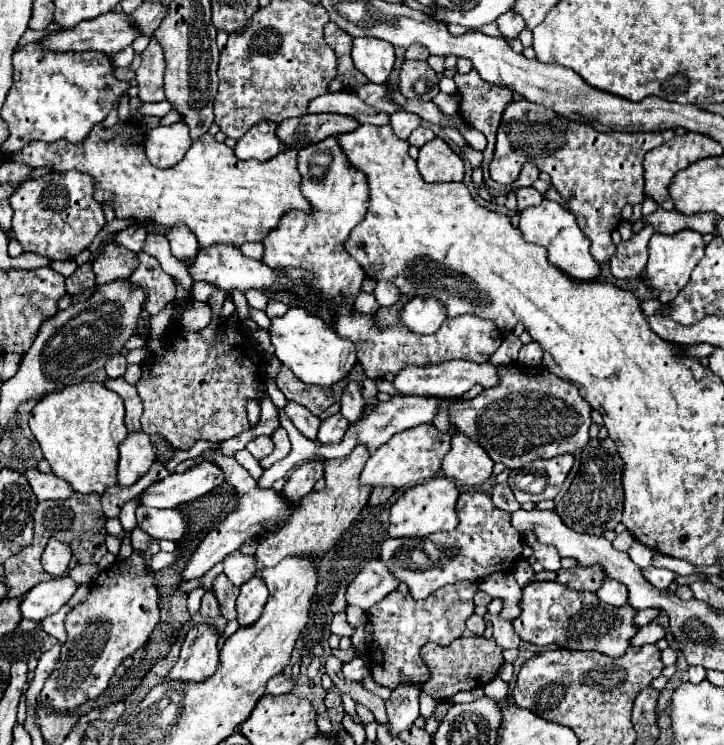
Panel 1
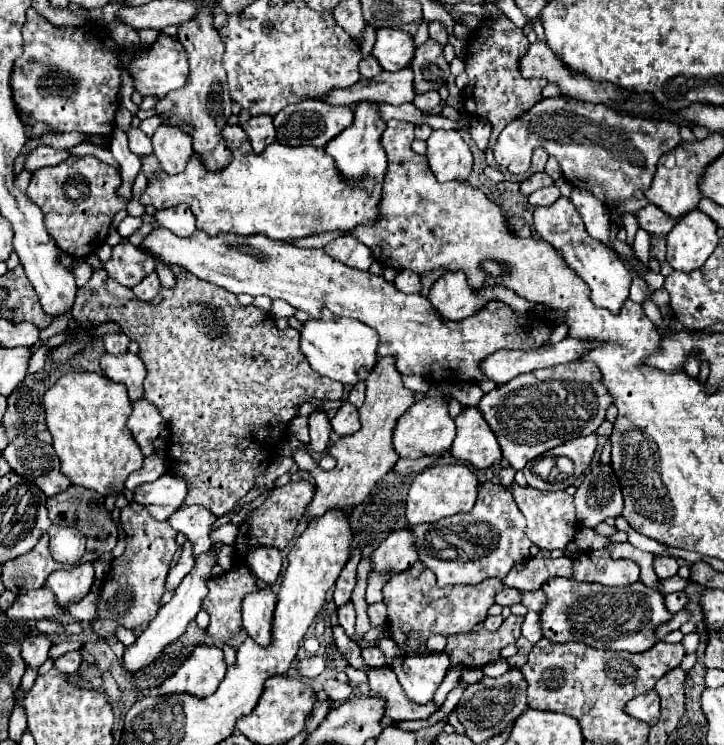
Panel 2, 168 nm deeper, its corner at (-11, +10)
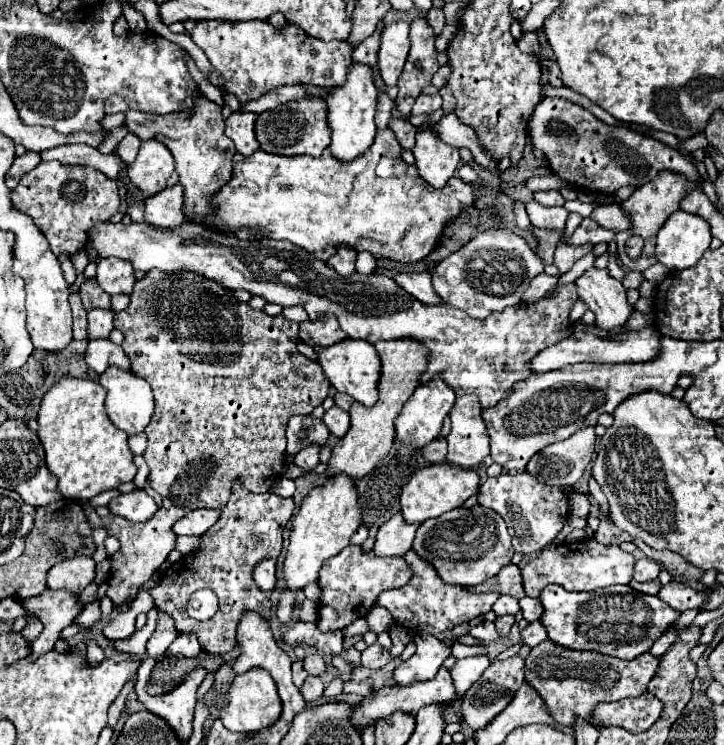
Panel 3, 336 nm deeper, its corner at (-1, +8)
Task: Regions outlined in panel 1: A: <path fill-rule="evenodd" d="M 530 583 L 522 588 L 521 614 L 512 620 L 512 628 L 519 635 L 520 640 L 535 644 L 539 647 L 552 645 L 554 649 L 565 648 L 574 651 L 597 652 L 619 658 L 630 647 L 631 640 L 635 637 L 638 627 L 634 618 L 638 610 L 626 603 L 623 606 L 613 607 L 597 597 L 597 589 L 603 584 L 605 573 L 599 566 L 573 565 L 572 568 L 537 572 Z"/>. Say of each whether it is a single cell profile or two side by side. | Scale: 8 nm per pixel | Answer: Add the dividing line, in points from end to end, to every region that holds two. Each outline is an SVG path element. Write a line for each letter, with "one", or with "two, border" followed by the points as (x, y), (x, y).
A: two, border (532, 581), (558, 581), (571, 589), (595, 592)

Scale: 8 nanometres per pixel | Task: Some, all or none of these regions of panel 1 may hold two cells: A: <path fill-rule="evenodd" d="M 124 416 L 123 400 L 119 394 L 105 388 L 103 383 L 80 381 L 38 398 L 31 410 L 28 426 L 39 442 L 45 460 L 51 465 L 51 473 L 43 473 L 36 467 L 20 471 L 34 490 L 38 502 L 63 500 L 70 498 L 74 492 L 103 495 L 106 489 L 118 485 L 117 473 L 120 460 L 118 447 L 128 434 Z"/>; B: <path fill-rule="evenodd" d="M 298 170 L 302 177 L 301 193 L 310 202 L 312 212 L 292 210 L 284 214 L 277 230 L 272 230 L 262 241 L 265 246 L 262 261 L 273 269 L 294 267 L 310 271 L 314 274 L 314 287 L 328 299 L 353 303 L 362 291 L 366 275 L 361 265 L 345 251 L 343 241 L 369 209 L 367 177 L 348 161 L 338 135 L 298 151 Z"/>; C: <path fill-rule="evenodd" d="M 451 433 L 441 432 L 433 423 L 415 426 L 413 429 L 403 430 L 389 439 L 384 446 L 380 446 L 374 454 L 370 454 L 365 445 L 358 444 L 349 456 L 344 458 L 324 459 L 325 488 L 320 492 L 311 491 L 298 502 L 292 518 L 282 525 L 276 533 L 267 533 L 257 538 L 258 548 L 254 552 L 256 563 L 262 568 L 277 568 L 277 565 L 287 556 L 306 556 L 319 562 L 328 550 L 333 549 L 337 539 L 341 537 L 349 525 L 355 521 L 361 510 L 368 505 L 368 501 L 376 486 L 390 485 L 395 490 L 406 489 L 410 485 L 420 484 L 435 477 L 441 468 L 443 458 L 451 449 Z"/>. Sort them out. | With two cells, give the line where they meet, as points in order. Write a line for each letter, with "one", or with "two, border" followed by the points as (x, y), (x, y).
A: two, border (51, 473), (64, 479), (74, 491)
B: one
C: two, border (372, 455), (364, 463), (359, 480), (363, 484), (373, 487)

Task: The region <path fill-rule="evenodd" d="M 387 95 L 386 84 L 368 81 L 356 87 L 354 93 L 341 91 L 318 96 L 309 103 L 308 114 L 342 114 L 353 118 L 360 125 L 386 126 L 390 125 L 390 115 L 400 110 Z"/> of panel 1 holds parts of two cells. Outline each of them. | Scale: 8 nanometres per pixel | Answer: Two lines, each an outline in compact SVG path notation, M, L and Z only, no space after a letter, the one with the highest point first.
M365 82L365 85L359 85L354 90L354 93L361 98L368 106L373 106L377 110L382 110L387 112L387 114L392 115L394 112L398 112L399 106L392 103L392 100L387 97L388 87L386 84L380 85L371 82Z
M329 92L322 94L309 103L308 114L333 113L349 116L358 124L372 124L373 126L390 125L390 115L373 106L368 106L355 93Z

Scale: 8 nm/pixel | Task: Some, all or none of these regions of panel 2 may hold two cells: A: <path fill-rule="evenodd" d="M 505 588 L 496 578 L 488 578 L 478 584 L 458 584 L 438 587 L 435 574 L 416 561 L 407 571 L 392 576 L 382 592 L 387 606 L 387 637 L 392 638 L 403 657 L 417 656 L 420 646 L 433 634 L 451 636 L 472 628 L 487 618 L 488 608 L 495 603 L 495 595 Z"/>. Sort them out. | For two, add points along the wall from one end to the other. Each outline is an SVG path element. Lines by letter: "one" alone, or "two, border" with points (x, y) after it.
A: one

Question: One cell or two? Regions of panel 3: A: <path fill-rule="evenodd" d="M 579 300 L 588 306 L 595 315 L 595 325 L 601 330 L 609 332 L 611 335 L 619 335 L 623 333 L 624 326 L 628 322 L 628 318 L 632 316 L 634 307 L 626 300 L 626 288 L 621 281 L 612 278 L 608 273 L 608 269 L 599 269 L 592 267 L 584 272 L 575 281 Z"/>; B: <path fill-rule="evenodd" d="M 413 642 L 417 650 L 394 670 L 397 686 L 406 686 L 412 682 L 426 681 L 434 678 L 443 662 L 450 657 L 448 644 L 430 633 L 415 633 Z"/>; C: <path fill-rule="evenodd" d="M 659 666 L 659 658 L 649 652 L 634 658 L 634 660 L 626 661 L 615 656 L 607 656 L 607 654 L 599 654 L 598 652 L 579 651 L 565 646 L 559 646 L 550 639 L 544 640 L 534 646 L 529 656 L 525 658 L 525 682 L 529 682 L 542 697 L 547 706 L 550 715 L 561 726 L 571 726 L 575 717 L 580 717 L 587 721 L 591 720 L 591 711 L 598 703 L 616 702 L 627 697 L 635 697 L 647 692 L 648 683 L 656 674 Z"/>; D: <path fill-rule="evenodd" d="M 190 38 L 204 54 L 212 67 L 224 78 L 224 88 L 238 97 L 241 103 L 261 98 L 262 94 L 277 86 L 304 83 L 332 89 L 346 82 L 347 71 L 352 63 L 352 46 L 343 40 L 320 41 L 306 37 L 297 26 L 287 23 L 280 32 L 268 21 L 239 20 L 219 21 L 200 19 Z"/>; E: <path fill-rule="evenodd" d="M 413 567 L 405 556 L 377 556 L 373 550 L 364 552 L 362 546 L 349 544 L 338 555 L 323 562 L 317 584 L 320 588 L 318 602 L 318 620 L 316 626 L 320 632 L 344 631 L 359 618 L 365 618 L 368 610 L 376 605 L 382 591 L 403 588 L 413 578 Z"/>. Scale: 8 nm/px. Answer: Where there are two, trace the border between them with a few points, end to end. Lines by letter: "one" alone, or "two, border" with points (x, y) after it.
A: one
B: one
C: one
D: one
E: one

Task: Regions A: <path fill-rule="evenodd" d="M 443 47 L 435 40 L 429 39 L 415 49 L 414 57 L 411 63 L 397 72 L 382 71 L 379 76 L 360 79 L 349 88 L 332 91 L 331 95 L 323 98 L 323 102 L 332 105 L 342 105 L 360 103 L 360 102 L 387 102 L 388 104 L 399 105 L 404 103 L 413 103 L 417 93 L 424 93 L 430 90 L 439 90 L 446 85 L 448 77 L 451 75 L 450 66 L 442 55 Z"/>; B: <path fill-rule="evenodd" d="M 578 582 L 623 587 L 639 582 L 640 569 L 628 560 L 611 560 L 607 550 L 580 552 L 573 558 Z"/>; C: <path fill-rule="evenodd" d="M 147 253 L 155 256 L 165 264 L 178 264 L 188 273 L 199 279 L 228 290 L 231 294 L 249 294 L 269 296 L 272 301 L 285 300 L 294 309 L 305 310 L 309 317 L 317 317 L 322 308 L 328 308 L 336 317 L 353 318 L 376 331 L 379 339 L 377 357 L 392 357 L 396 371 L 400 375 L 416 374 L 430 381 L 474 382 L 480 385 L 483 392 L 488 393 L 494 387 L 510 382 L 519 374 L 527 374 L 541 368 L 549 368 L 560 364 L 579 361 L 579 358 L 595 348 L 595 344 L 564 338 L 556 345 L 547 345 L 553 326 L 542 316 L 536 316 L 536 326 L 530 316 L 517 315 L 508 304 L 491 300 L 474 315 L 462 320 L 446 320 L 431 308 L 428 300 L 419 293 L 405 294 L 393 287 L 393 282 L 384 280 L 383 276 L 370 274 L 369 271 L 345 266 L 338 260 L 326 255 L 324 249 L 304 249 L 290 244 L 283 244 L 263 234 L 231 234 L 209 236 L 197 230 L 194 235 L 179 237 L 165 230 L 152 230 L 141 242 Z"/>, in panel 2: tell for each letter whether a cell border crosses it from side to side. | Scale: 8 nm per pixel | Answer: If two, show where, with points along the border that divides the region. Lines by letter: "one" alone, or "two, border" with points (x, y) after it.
A: two, border (411, 63), (414, 89), (417, 92)
B: one
C: two, border (546, 345), (517, 349), (500, 348), (484, 357), (478, 364), (478, 370), (497, 385)

